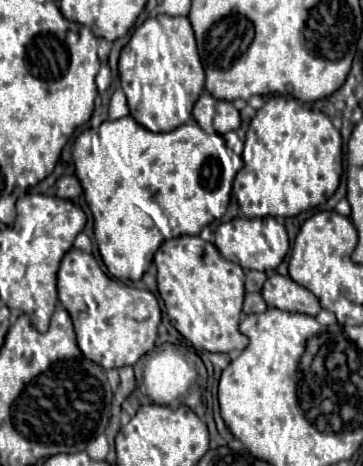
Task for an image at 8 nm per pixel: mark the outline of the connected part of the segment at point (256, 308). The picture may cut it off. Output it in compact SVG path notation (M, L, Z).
M246 294L246 300L244 300L244 312L246 314L264 312L264 310L266 310L266 302L260 294Z

